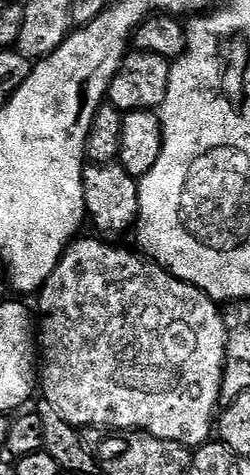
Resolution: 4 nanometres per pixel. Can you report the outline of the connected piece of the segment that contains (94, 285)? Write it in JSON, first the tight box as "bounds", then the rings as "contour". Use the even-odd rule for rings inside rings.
{"bounds":[36,236,226,447],"contour":[[[97,236],[84,237],[67,245],[56,271],[48,275],[48,279],[36,294],[36,333],[39,338],[42,336],[41,396],[48,403],[52,403],[56,411],[60,411],[60,419],[82,431],[137,431],[187,447],[201,447],[207,444],[211,440],[212,430],[216,425],[216,414],[222,401],[222,371],[226,367],[226,318],[219,302],[203,289],[197,289],[195,285],[173,277],[167,269],[137,252],[134,254],[126,249],[117,249],[114,246],[117,244],[99,239]]]}

